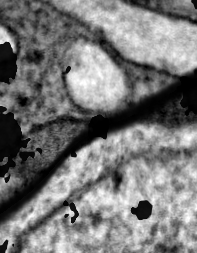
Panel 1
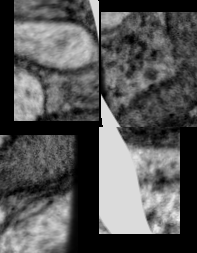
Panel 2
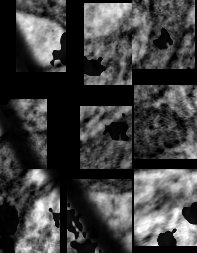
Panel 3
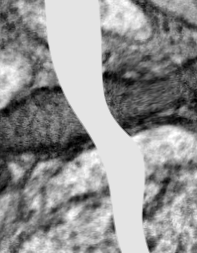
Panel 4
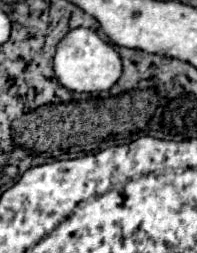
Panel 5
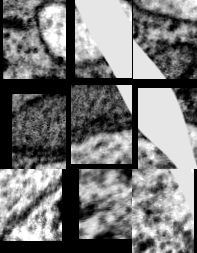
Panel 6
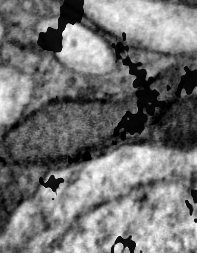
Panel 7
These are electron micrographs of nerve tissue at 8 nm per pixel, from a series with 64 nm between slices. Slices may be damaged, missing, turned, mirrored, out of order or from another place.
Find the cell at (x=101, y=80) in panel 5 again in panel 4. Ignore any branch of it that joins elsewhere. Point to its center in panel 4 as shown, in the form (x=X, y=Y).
(x=114, y=11)

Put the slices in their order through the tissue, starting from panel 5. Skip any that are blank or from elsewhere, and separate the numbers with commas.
5, 1, 6, 7, 4, 2, 3

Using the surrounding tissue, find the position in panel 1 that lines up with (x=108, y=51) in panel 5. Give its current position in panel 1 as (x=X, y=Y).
(x=117, y=67)

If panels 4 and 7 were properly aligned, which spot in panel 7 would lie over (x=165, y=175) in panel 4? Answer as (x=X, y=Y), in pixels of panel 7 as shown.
(x=141, y=194)

